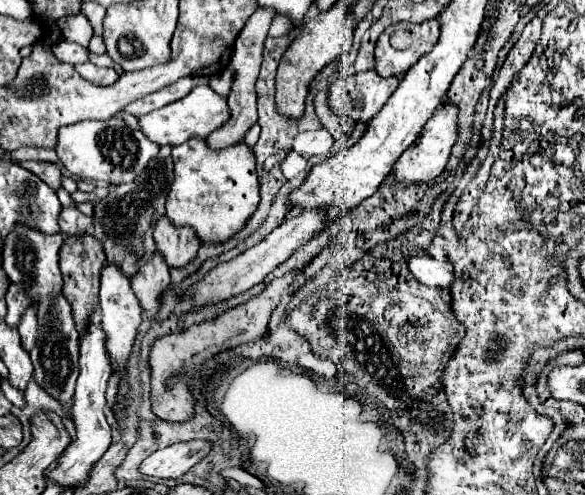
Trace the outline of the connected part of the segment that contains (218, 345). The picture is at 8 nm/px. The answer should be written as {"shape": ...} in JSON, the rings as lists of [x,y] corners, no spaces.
{"shape":[[[293,270],[283,278],[273,280],[267,290],[263,294],[259,294],[257,298],[249,300],[247,304],[241,304],[233,310],[227,310],[225,314],[217,316],[215,320],[203,322],[199,326],[191,326],[189,330],[181,332],[181,334],[169,334],[163,336],[159,340],[155,340],[151,354],[149,354],[149,370],[151,370],[151,410],[157,418],[165,420],[165,422],[185,422],[193,416],[193,396],[189,390],[189,378],[195,372],[197,366],[201,366],[205,362],[205,358],[227,350],[227,348],[235,348],[243,342],[251,342],[257,336],[267,332],[267,324],[269,324],[269,316],[271,312],[281,304],[285,294],[291,294],[299,288],[293,288],[295,280],[299,280],[303,274],[301,270]]]}

